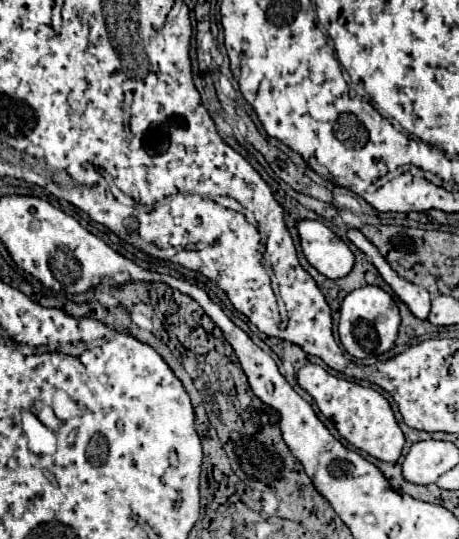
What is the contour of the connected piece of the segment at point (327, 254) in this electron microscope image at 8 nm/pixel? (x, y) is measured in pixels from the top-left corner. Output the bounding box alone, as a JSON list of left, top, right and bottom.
[297,221,355,279]

